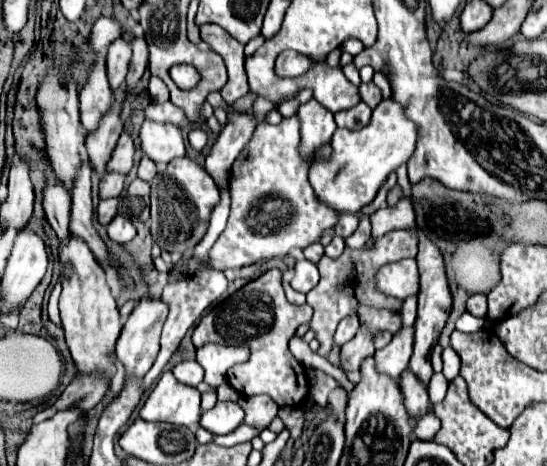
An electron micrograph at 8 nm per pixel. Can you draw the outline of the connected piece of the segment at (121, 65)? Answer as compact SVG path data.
M116 39L108 47L106 69L108 69L108 81L110 81L112 89L116 89L124 83L124 79L128 75L130 59L132 59L132 49L130 49L130 43L126 39Z

